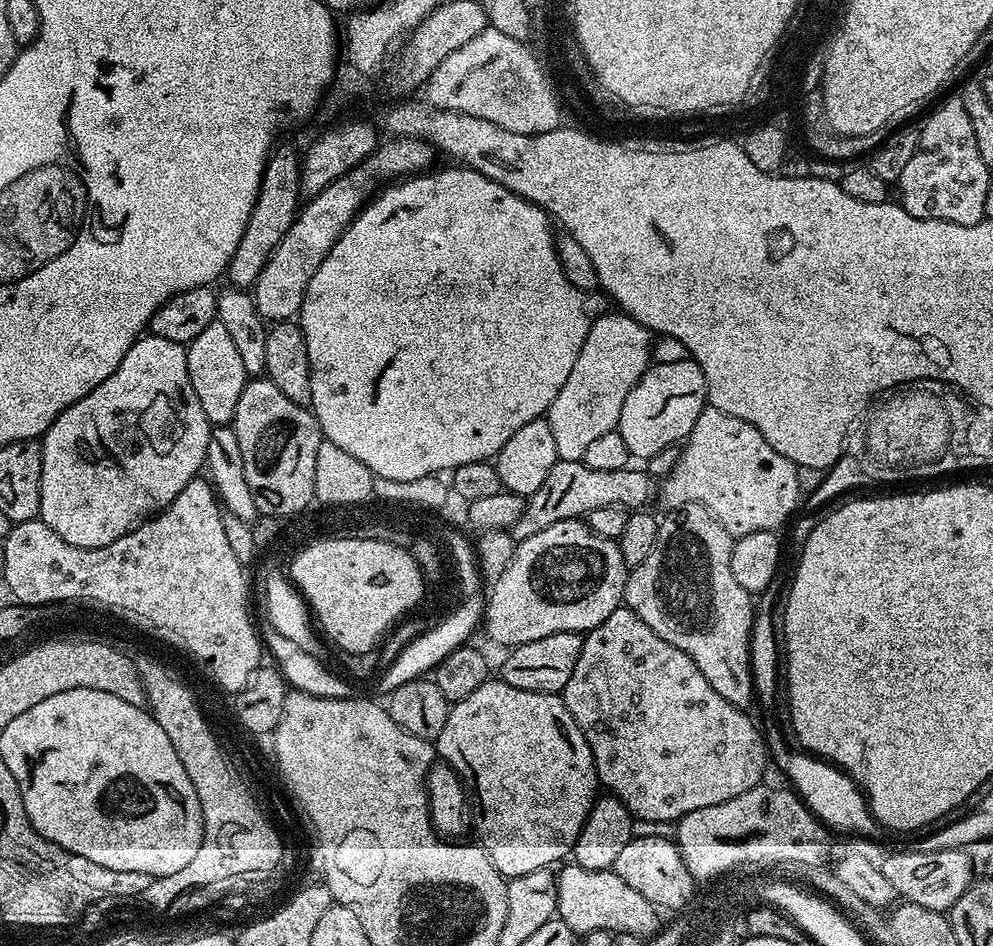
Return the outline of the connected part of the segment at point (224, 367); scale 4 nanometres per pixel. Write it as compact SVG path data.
M215 320L198 338L194 338L188 349L188 373L190 386L194 386L194 394L198 394L198 402L202 406L202 414L206 414L209 425L228 426L236 419L238 398L242 398L244 385L250 377L242 366L242 357L234 346L226 326L220 320Z

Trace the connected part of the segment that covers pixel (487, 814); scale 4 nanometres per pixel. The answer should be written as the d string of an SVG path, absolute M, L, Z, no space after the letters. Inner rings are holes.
M490 678L474 694L449 707L446 726L434 748L439 759L460 776L471 799L476 799L479 843L506 878L552 868L572 856L578 834L598 799L598 781L590 746L557 693L518 690L502 679Z

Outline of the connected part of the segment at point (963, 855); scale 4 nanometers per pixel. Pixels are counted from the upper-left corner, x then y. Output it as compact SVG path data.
M963 847L938 849L933 852L900 852L886 857L884 862L881 861L880 867L901 899L926 910L947 913L974 882L970 852Z

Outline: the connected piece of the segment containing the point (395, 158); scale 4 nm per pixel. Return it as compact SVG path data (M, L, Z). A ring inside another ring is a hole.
M409 136L388 138L385 144L383 141L358 167L349 170L342 178L330 182L326 190L311 197L297 211L296 221L292 223L290 230L286 230L282 242L278 242L274 254L256 279L256 310L265 321L288 322L299 313L306 296L306 288L316 279L318 266L332 255L334 242L342 238L342 234L360 213L360 209L373 199L374 193L381 187L380 180L396 182L401 178L423 174L433 167L432 155L434 149L425 140Z

